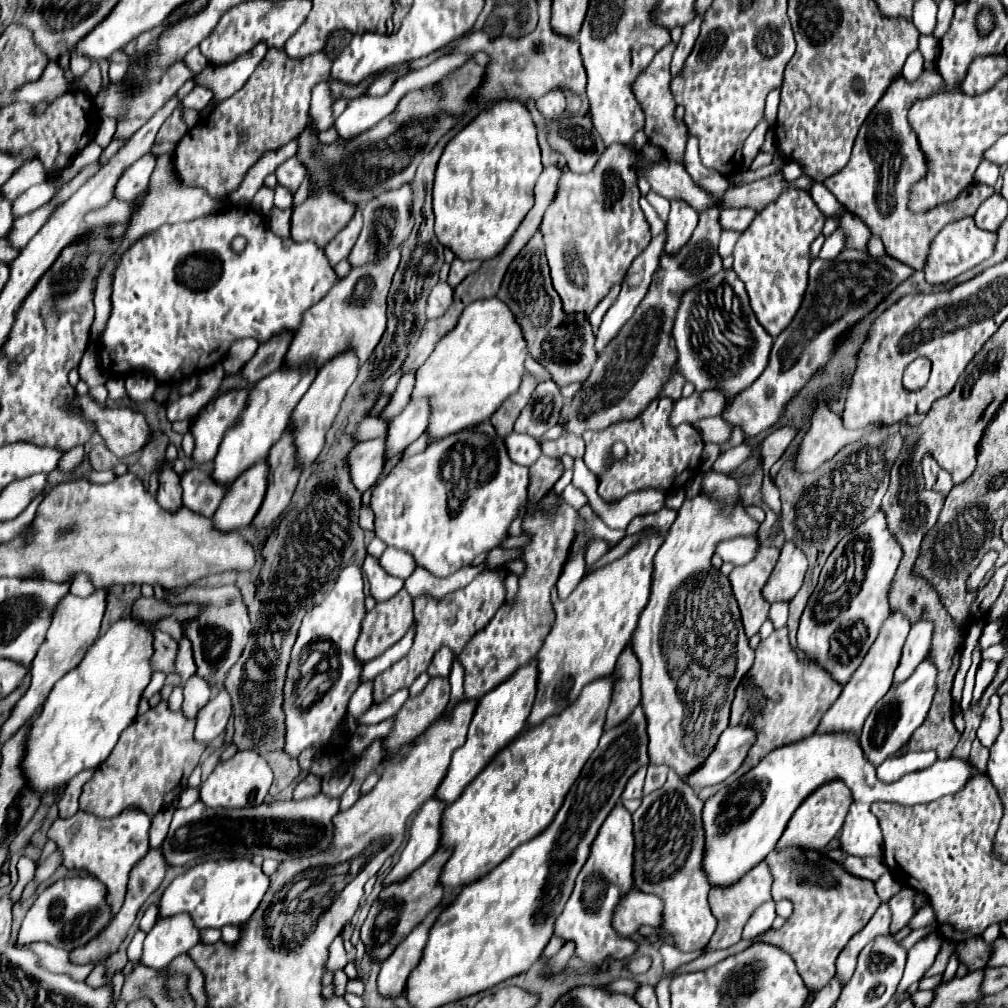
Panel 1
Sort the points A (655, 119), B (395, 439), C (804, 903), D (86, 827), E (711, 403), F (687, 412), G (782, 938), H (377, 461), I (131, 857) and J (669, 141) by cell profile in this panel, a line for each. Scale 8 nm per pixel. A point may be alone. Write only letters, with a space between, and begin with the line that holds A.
A J
B
C G
D I
E F
H

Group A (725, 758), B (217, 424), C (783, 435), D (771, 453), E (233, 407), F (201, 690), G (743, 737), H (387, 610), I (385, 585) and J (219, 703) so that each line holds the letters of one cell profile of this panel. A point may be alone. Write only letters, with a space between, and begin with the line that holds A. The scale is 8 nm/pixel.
A G
B E
C D
F
H
I
J

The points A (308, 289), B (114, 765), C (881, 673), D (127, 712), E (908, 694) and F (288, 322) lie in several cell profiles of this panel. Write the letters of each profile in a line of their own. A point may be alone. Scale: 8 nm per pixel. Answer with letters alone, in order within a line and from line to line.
A F
B
C
D
E

